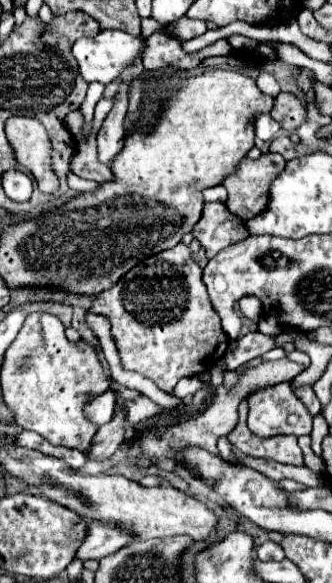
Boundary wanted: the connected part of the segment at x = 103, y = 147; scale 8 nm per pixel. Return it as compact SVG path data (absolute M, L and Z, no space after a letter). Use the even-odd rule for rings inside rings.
M121 85L121 89L117 91L115 105L97 133L97 159L103 165L111 165L113 159L119 155L119 149L123 149L125 145L125 129L123 129L125 113L127 113L127 85Z

